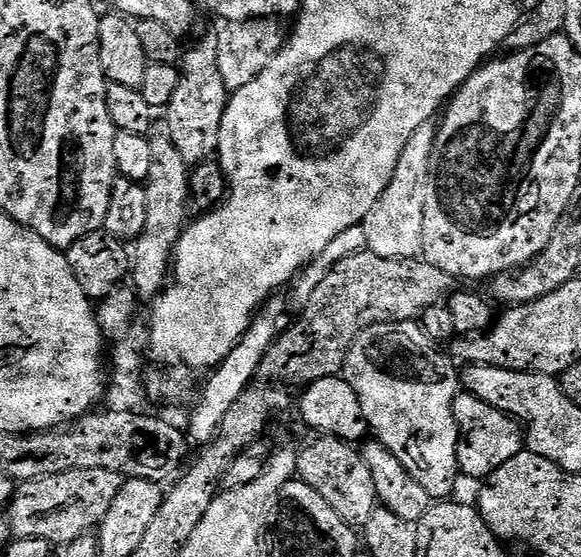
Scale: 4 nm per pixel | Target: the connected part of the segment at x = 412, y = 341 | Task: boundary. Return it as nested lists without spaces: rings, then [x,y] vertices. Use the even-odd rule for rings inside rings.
[[[417,321],[377,322],[360,332],[342,366],[341,377],[360,396],[366,425],[373,437],[384,443],[404,468],[430,494],[431,499],[451,497],[460,479],[458,469],[458,425],[454,419],[454,400],[460,393],[459,367],[449,353],[441,354],[439,347],[421,330]]]

